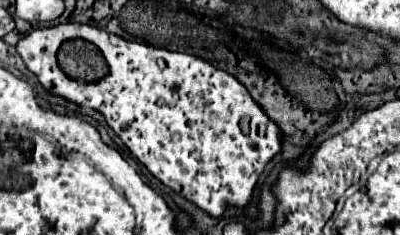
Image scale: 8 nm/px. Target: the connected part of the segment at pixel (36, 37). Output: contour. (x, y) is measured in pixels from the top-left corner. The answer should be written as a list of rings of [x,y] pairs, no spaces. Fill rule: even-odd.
[[[76,22],[36,28],[16,44],[16,50],[22,56],[26,68],[38,76],[44,88],[80,106],[88,106],[102,112],[108,126],[124,140],[130,152],[152,172],[152,176],[156,176],[162,184],[166,184],[168,188],[184,196],[186,200],[194,202],[196,206],[200,206],[213,217],[220,217],[228,204],[240,206],[240,208],[242,204],[248,204],[260,172],[264,170],[268,160],[280,152],[280,144],[282,144],[280,128],[268,120],[268,116],[252,100],[248,90],[234,76],[226,74],[224,70],[216,70],[214,66],[210,66],[208,62],[196,56],[162,50],[162,48],[140,44],[140,42],[128,42],[96,26],[76,24]],[[68,38],[82,38],[100,48],[108,64],[108,74],[100,82],[92,82],[92,84],[72,82],[72,78],[68,78],[60,69],[57,63],[57,52],[60,44]],[[244,116],[252,120],[250,134],[242,134],[240,130],[240,120]],[[260,126],[266,128],[264,136],[260,136],[258,132]]]

